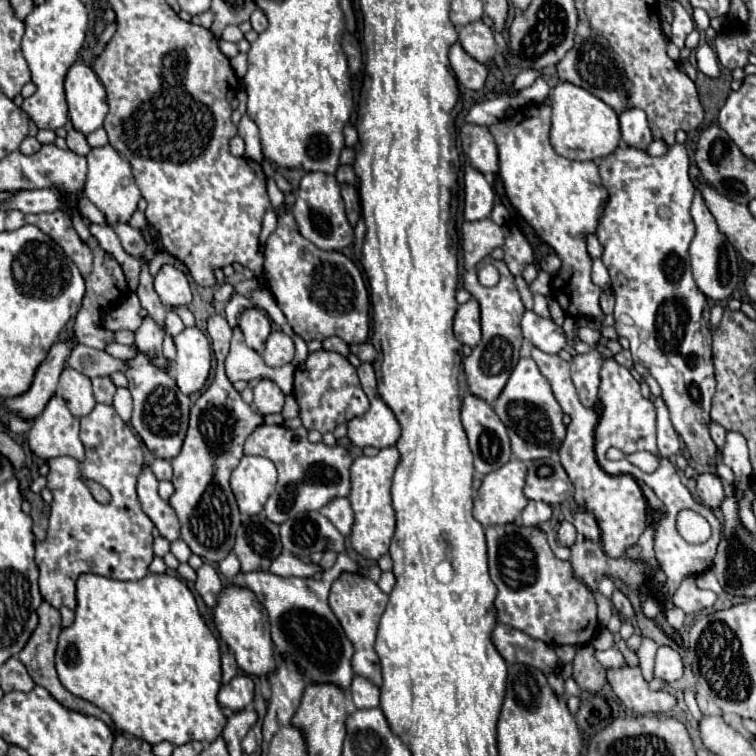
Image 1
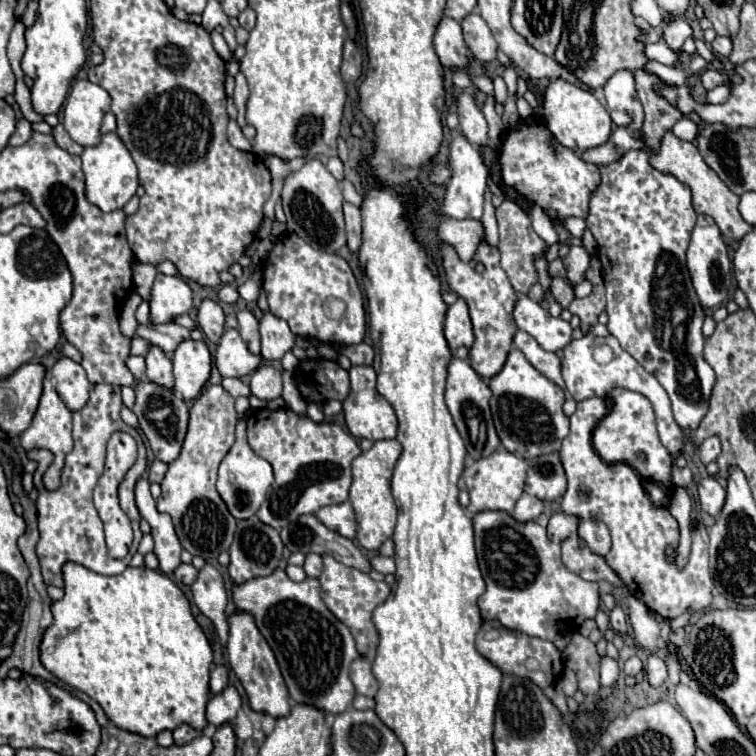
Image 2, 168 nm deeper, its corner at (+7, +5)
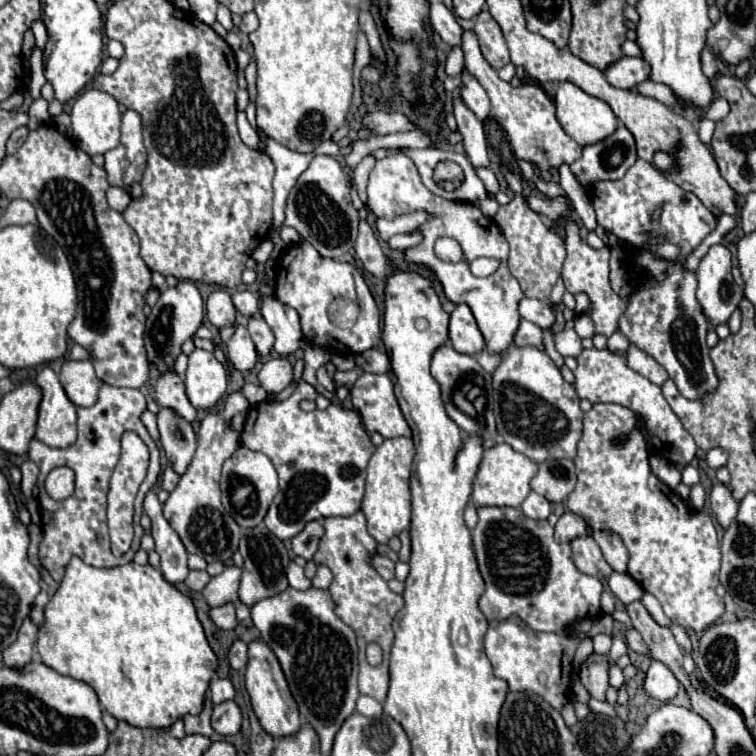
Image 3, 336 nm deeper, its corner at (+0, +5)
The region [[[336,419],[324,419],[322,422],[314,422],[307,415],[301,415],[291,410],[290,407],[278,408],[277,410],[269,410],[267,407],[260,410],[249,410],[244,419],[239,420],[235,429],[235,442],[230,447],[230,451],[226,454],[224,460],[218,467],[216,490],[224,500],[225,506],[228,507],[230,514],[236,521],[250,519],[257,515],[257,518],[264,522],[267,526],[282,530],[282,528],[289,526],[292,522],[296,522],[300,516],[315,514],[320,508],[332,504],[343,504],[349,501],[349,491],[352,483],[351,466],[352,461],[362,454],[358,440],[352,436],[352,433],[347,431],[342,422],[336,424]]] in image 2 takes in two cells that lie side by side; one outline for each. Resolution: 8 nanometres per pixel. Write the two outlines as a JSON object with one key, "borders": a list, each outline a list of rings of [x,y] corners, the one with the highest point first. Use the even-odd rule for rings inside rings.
{"borders":[[[[290,407],[251,409],[244,419],[248,445],[256,455],[269,462],[274,476],[270,494],[266,495],[257,513],[261,522],[279,531],[300,516],[349,501],[352,461],[362,454],[362,450],[342,422],[336,424],[336,419],[314,422]]],[[[245,419],[239,420],[235,429],[234,445],[230,447],[230,451],[218,467],[216,481],[218,494],[236,521],[257,515],[266,495],[270,494],[271,484],[274,482],[272,466],[264,458],[256,455],[248,445],[246,427]]]]}

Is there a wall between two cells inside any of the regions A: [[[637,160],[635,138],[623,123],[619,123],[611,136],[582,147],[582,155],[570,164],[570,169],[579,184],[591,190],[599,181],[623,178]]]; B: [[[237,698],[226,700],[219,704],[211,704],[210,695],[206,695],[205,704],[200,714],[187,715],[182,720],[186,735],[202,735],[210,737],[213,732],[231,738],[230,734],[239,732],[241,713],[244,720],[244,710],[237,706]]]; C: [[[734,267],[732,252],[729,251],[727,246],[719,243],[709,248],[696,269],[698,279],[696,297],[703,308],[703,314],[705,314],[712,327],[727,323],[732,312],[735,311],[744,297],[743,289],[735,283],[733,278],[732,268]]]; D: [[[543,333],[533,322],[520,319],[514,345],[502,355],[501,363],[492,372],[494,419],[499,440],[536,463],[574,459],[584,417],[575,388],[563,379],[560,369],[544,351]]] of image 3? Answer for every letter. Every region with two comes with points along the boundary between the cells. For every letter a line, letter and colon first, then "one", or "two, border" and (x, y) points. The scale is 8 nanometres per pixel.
A: one
B: two, border (212, 704), (210, 725), (213, 731)
C: one
D: two, border (514, 345), (534, 345), (543, 351)

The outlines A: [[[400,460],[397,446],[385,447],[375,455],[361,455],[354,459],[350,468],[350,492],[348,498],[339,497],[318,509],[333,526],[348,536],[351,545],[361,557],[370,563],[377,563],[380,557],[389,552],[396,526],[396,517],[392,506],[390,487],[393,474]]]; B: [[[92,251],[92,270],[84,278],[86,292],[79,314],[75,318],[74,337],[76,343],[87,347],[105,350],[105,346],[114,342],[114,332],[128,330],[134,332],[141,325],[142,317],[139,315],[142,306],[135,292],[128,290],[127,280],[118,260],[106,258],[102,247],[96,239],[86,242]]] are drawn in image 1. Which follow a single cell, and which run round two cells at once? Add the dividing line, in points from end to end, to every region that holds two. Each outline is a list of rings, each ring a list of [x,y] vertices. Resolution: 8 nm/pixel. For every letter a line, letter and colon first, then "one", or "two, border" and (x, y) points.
A: two, border (348, 498), (348, 503), (353, 513), (349, 535)
B: two, border (129, 291), (100, 320), (100, 324), (105, 329), (113, 332)

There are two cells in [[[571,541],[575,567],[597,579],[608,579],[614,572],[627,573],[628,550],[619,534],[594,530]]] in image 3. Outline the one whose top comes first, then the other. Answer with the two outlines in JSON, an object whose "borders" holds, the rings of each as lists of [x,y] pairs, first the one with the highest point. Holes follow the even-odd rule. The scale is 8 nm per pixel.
{"borders":[[[[611,530],[591,531],[603,558],[614,572],[627,573],[628,550],[619,534]]],[[[591,534],[578,536],[570,544],[573,562],[580,572],[597,579],[610,578],[613,570],[610,569],[609,564],[604,560],[603,553]]]]}

